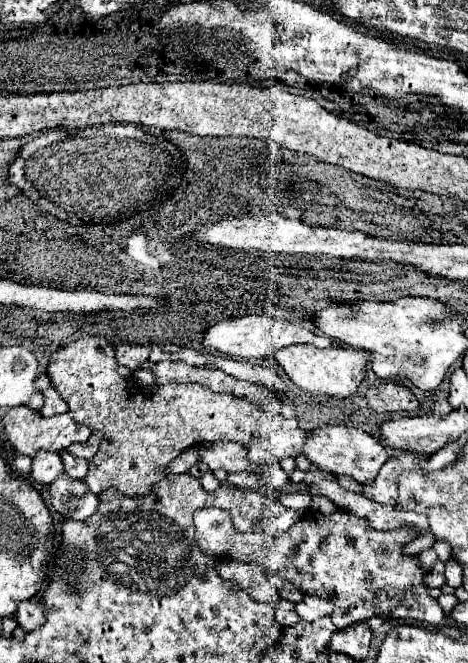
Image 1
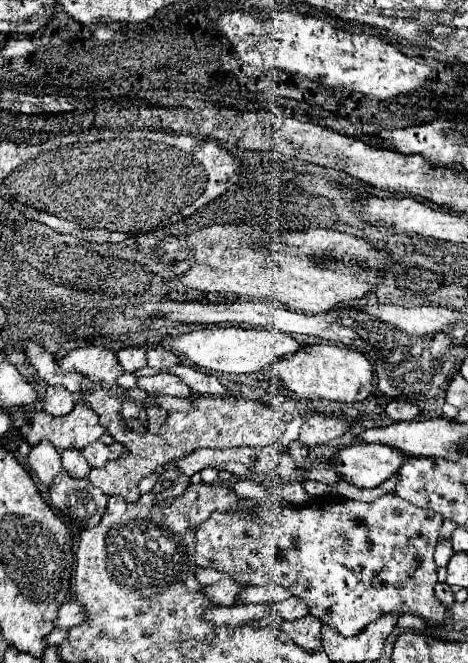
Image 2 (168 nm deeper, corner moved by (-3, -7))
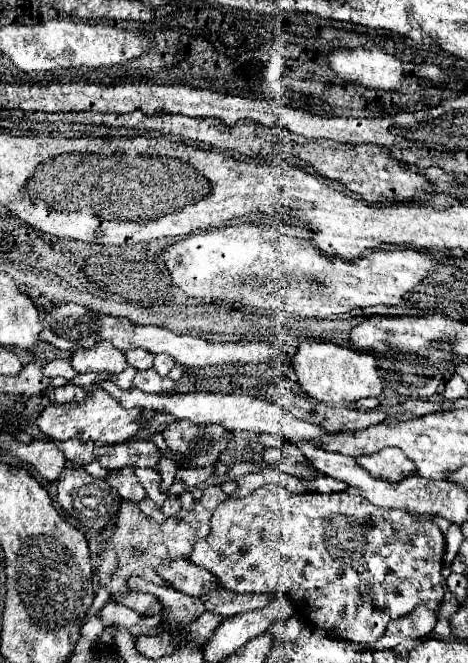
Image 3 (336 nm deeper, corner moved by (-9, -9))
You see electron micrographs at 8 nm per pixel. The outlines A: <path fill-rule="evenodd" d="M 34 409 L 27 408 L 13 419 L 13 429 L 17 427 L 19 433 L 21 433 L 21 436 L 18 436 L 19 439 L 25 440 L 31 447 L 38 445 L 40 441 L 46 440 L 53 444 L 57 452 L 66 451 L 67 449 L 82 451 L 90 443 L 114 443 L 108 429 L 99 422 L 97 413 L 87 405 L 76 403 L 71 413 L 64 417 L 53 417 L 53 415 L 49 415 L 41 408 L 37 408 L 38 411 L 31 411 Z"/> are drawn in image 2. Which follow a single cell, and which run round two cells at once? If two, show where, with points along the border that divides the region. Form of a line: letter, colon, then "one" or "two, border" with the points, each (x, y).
A: one

